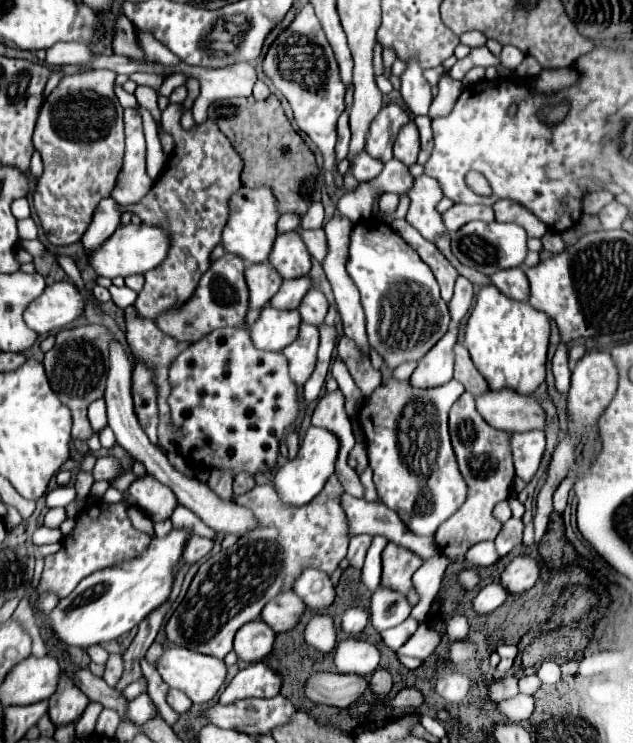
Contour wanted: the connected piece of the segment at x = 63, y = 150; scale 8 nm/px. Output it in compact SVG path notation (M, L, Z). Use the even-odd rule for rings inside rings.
M104 69L66 75L58 83L58 87L46 97L40 109L40 117L34 131L34 149L42 155L44 173L36 183L32 203L40 217L40 225L52 245L70 245L82 239L100 199L112 193L116 177L122 169L124 121L122 121L122 105L114 95L114 79L116 75Z

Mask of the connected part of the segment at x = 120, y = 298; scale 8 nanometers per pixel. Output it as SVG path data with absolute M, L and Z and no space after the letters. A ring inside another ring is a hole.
M112 285L108 291L112 295L112 301L118 307L122 307L122 309L128 307L128 305L132 305L136 301L136 293L132 289L128 289L128 287L116 287L116 285Z

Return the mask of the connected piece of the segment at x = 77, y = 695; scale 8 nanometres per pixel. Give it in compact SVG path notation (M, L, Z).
M62 673L62 679L58 679L58 689L50 697L48 715L56 727L62 727L80 719L88 703L88 697L74 685L74 681L70 681L70 677L66 677L66 673Z

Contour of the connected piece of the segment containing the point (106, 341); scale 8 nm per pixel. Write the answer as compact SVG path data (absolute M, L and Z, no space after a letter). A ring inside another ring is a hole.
M80 325L74 329L64 329L56 335L56 345L44 357L44 369L54 393L72 411L74 439L88 439L94 431L86 417L86 409L92 401L104 397L108 357L106 347L110 345L110 333L104 325Z

